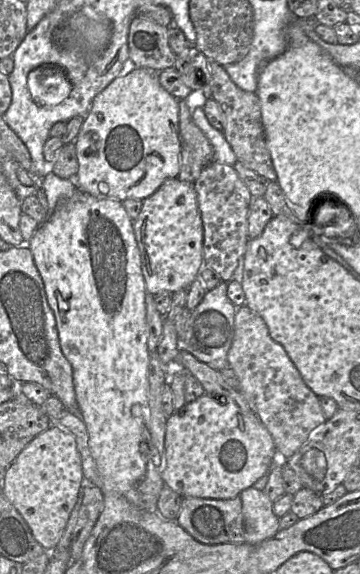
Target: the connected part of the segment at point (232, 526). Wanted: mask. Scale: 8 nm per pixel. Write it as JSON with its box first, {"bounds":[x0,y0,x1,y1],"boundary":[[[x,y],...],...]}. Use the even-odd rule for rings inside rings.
{"bounds":[176,496,245,544],"boundary":[[[239,496],[230,499],[182,498],[176,522],[194,540],[202,544],[237,544],[245,540],[242,503]]]}

